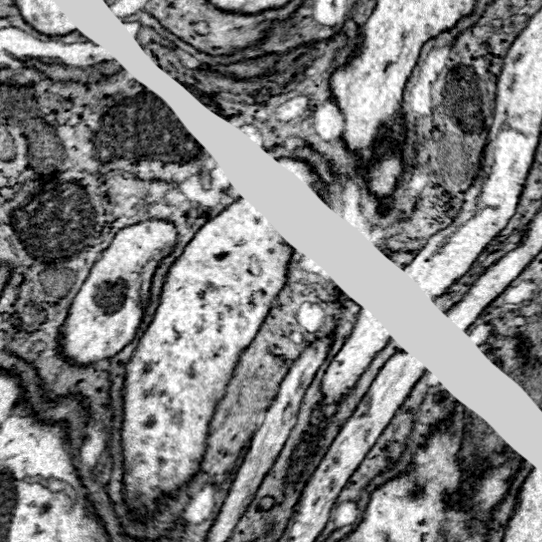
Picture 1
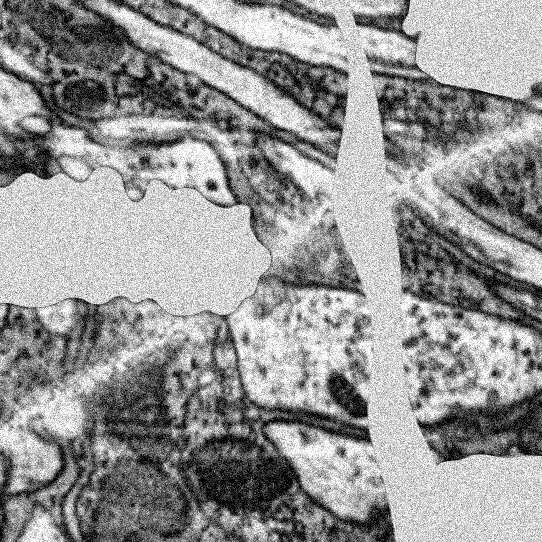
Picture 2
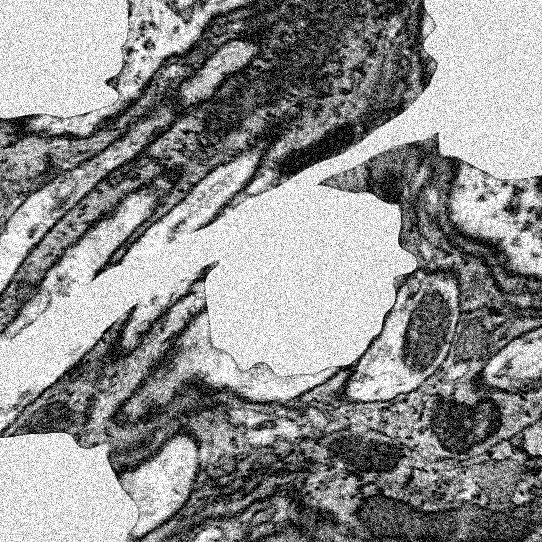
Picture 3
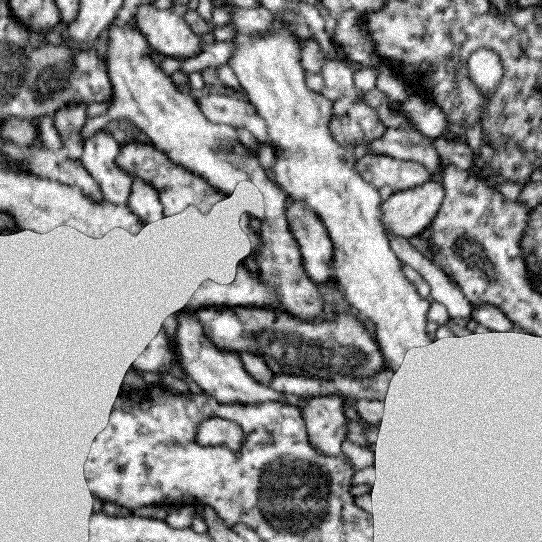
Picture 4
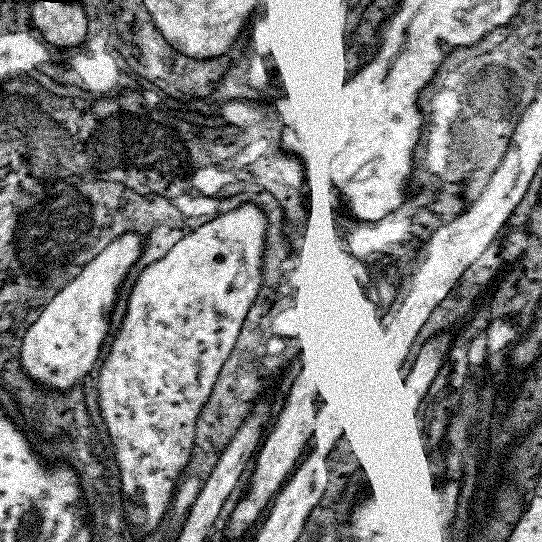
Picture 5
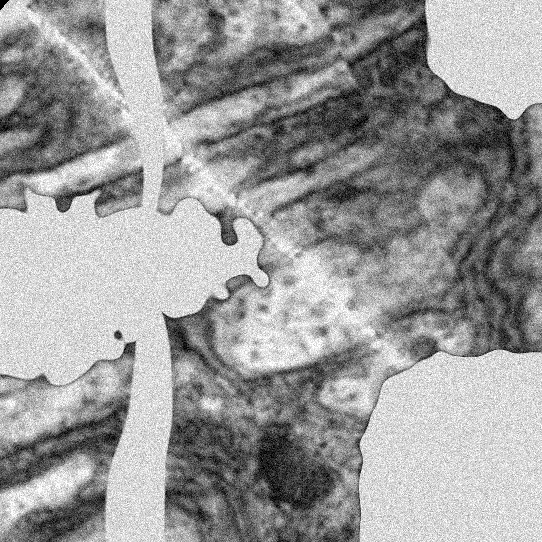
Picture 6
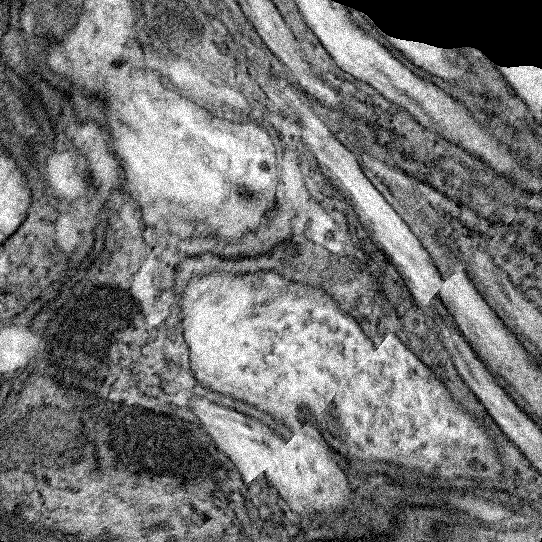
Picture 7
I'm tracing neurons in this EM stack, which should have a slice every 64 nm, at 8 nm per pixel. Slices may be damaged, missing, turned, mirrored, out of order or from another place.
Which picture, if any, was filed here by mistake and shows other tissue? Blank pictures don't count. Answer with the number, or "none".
4

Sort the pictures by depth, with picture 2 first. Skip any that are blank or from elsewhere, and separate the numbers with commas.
2, 7, 5, 1, 6, 3

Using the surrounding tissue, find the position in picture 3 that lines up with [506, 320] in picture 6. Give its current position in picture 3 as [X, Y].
[500, 260]

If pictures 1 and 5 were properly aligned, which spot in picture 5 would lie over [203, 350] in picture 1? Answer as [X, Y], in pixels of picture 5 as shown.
[179, 367]

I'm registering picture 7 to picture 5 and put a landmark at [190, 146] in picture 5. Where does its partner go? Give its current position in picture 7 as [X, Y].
[104, 282]

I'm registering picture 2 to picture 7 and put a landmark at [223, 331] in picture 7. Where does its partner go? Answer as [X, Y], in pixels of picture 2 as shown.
[257, 327]

